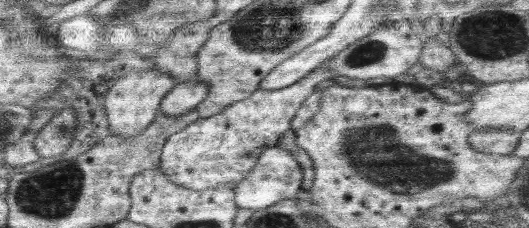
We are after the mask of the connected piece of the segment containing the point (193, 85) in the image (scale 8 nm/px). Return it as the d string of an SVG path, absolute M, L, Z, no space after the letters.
M197 78L175 85L161 100L158 112L166 117L178 117L194 109L206 98L209 86Z

